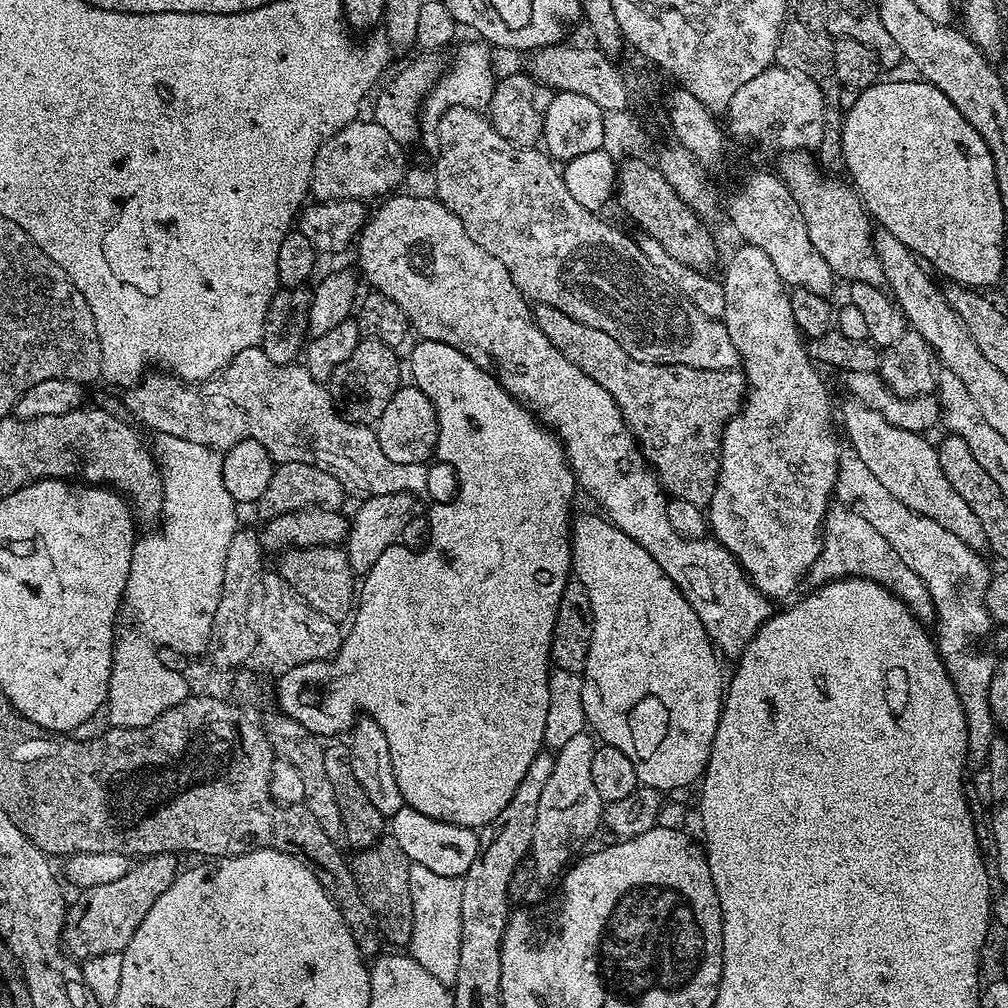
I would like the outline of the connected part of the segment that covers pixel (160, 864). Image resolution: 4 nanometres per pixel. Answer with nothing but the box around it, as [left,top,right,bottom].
[62,852,178,962]

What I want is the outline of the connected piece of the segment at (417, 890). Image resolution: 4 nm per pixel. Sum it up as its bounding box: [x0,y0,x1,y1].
[406,863,464,973]

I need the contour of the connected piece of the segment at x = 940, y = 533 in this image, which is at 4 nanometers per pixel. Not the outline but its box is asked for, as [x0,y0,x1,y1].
[834,451,998,773]

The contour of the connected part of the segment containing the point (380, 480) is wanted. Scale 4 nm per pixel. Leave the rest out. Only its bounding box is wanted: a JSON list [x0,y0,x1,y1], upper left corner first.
[124,346,428,497]

